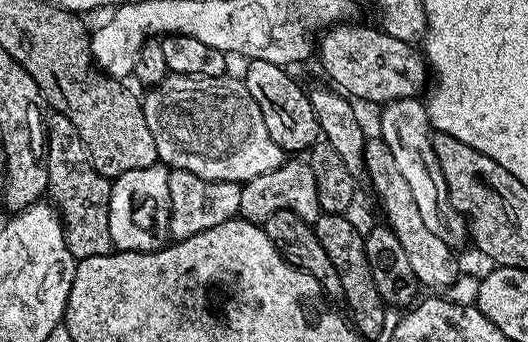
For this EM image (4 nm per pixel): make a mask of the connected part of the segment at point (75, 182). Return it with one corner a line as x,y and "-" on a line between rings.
53,111
45,117
44,123
47,130
44,153
44,163
48,170
46,186
49,199
62,218
66,249
73,254
75,261
106,256
115,251
112,234
108,234
111,181
94,169
76,126
72,126
63,112

